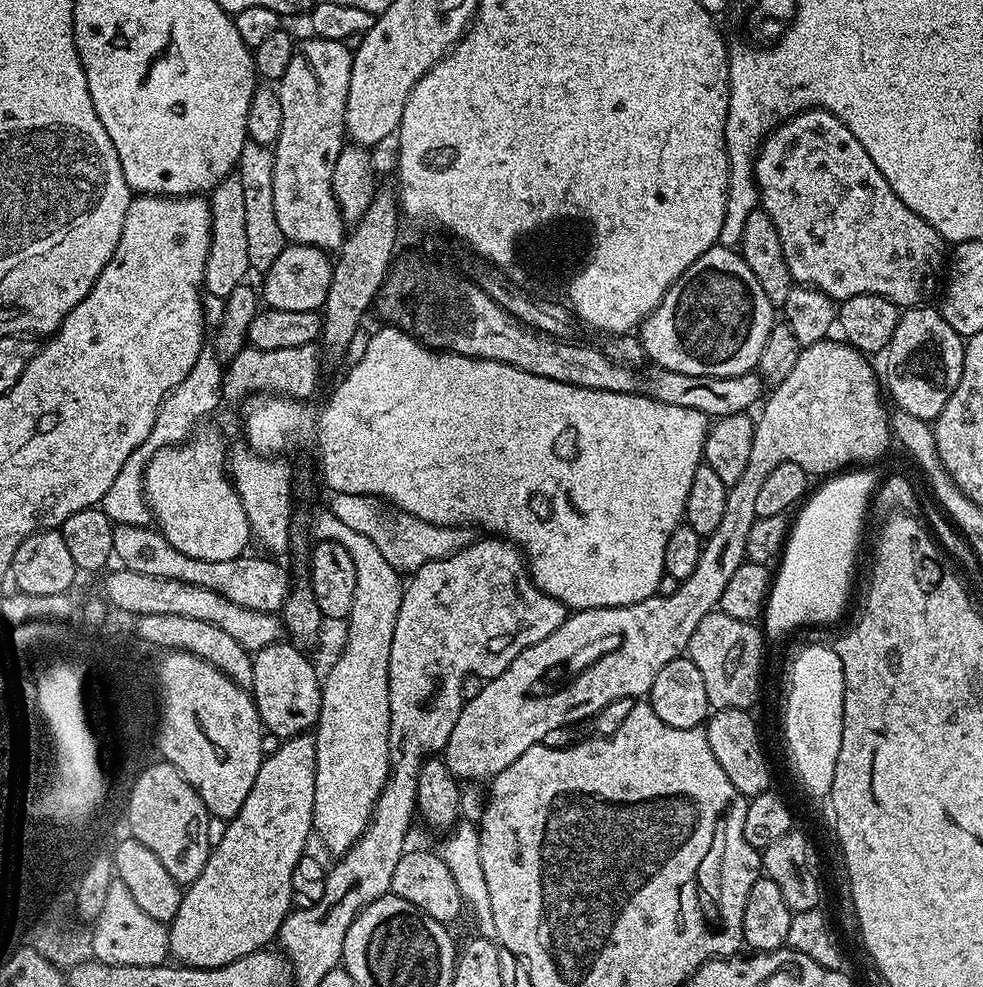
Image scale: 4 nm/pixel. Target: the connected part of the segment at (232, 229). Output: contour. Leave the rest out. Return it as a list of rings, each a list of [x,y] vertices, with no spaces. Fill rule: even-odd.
[[[236,174],[228,176],[215,185],[209,198],[211,210],[211,242],[207,252],[204,271],[205,293],[209,296],[226,299],[230,292],[243,283],[250,272],[248,260],[248,239],[245,223],[245,199],[242,184]]]

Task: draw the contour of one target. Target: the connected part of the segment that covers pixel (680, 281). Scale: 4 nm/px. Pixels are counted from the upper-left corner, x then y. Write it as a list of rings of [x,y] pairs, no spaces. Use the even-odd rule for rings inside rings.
[[[717,246],[706,250],[666,290],[662,302],[650,313],[638,329],[638,339],[644,345],[645,357],[653,365],[674,370],[678,374],[695,376],[741,376],[753,371],[760,363],[766,338],[774,323],[770,298],[754,278],[754,270],[746,266],[736,248]]]

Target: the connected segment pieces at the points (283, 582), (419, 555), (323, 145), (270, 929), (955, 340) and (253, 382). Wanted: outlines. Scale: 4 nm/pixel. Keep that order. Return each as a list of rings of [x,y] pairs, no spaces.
[[[118,524],[113,527],[113,557],[120,559],[125,568],[138,574],[154,574],[154,578],[166,578],[202,586],[225,596],[231,604],[242,606],[246,610],[279,613],[283,609],[290,576],[280,564],[266,560],[262,556],[245,554],[238,558],[226,558],[226,562],[206,562],[206,558],[190,558],[182,550],[174,550],[168,539],[152,526],[126,526]]]
[[[337,492],[333,493],[331,498],[328,510],[334,514],[334,518],[341,519],[347,527],[370,538],[381,551],[386,562],[404,574],[415,572],[426,562],[448,557],[458,550],[472,545],[478,539],[477,529],[473,525],[442,527],[408,513],[393,512],[394,514],[392,514],[385,509],[387,507],[377,497]]]
[[[301,39],[299,43],[297,43],[294,54],[290,58],[290,66],[286,66],[286,74],[282,74],[282,78],[278,81],[278,91],[280,94],[280,101],[282,102],[282,134],[278,134],[273,151],[275,217],[278,218],[278,227],[282,230],[285,241],[294,244],[314,246],[315,248],[322,248],[325,250],[336,250],[339,249],[340,245],[344,242],[346,225],[342,218],[342,214],[338,210],[338,202],[334,198],[332,179],[334,178],[334,162],[338,162],[338,154],[344,149],[346,143],[344,119],[346,118],[346,98],[348,97],[348,91],[350,90],[350,70],[352,69],[353,49],[343,40],[307,39],[308,40],[304,41]]]
[[[311,735],[290,736],[277,752],[269,751],[260,764],[258,778],[242,802],[242,810],[227,821],[220,845],[213,847],[202,874],[187,885],[178,914],[168,928],[169,953],[189,968],[221,968],[246,954],[267,949],[277,939],[282,922],[293,911],[294,866],[306,854],[308,835],[313,835],[314,786],[316,785],[316,742]]]
[[[917,306],[905,308],[900,313],[900,321],[894,330],[894,338],[890,338],[886,349],[888,356],[888,384],[886,380],[886,392],[897,405],[899,411],[906,414],[914,414],[914,418],[935,421],[936,415],[946,406],[950,394],[958,386],[958,378],[962,378],[962,366],[964,365],[965,341],[958,335],[943,318],[940,310],[932,306]]]
[[[316,346],[290,350],[244,349],[226,364],[223,395],[243,401],[253,394],[279,394],[289,398],[305,398],[316,388],[316,375],[320,372],[320,352]]]

